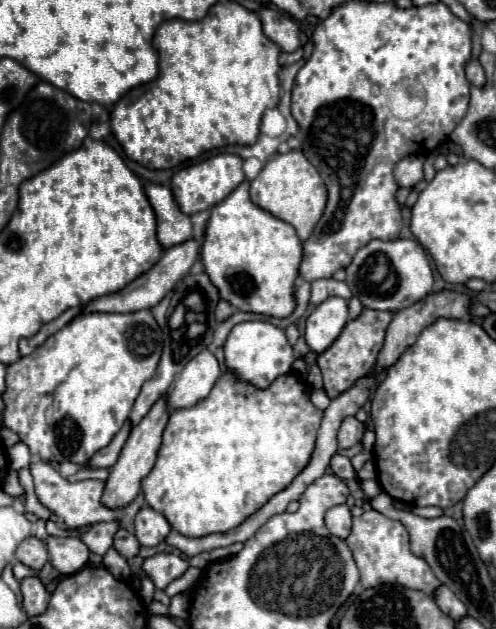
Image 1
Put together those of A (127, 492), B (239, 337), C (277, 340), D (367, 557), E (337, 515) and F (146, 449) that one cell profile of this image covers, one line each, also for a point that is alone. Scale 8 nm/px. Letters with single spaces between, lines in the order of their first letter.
A F
B C
D
E

